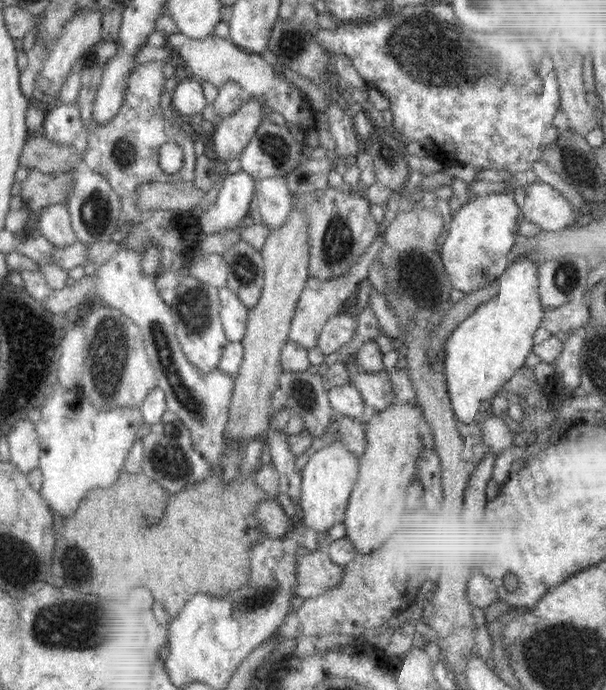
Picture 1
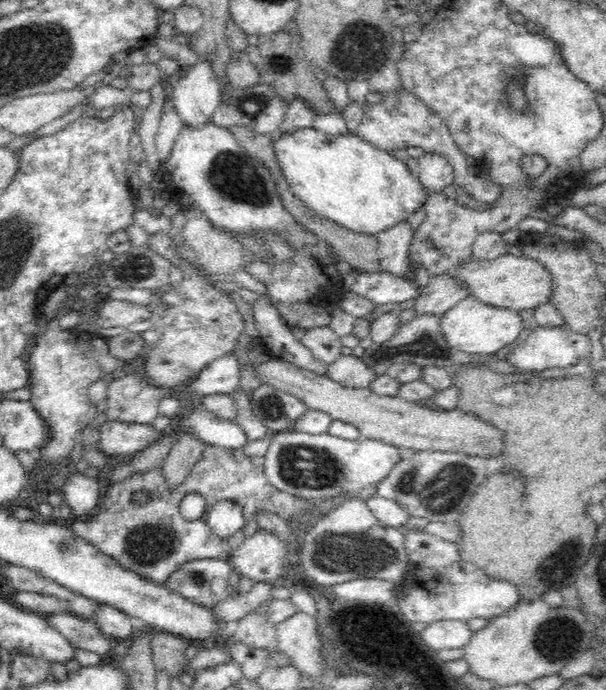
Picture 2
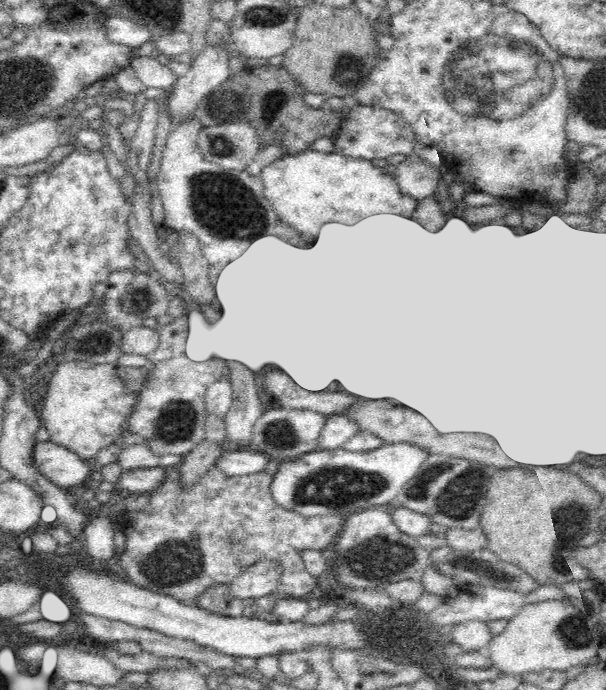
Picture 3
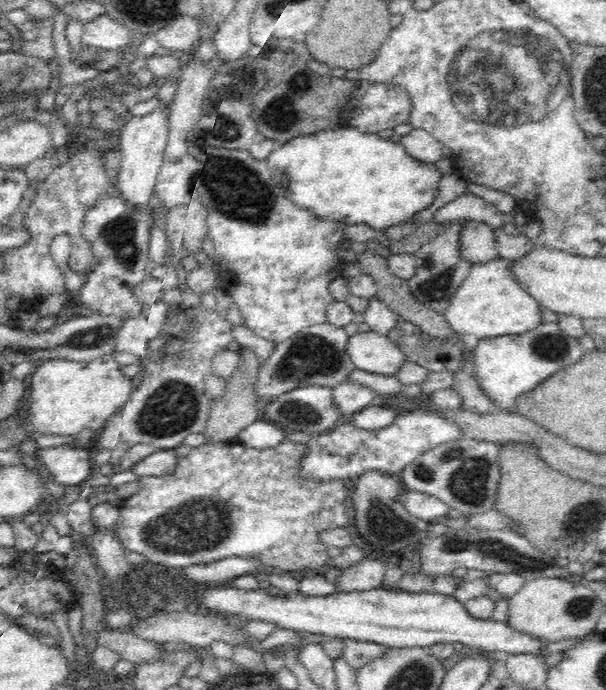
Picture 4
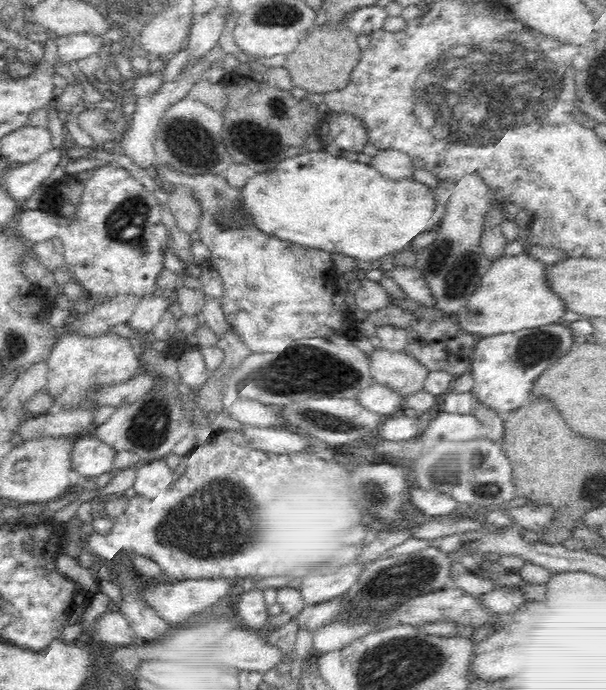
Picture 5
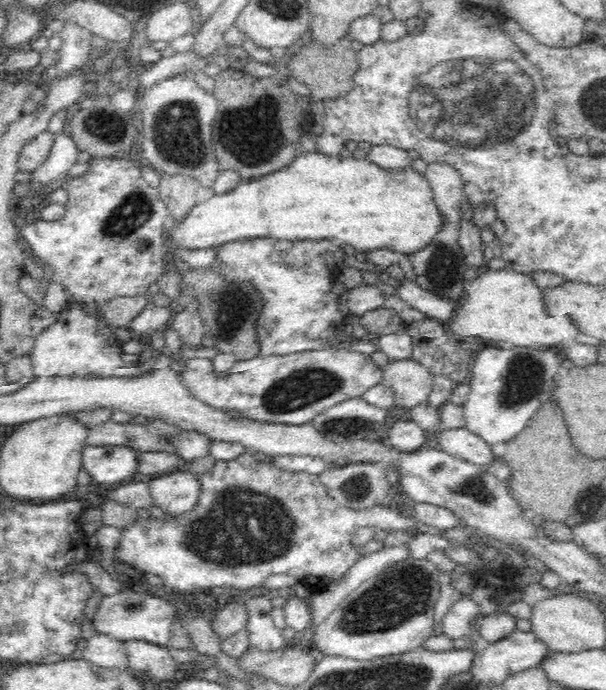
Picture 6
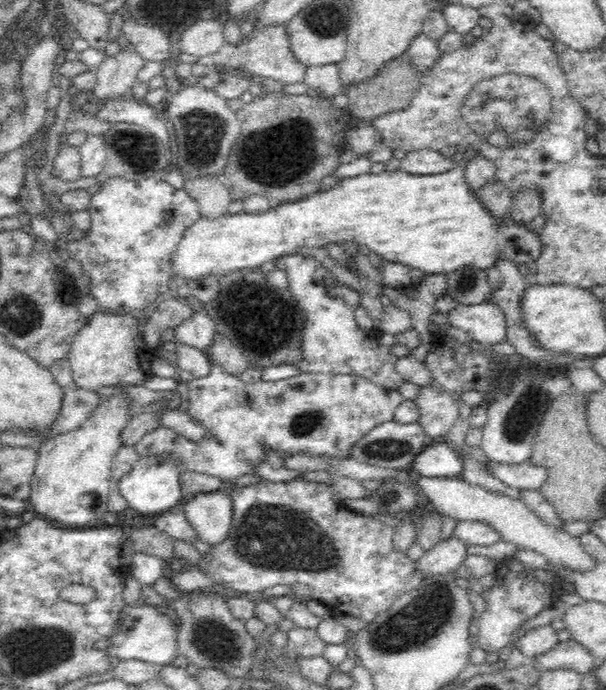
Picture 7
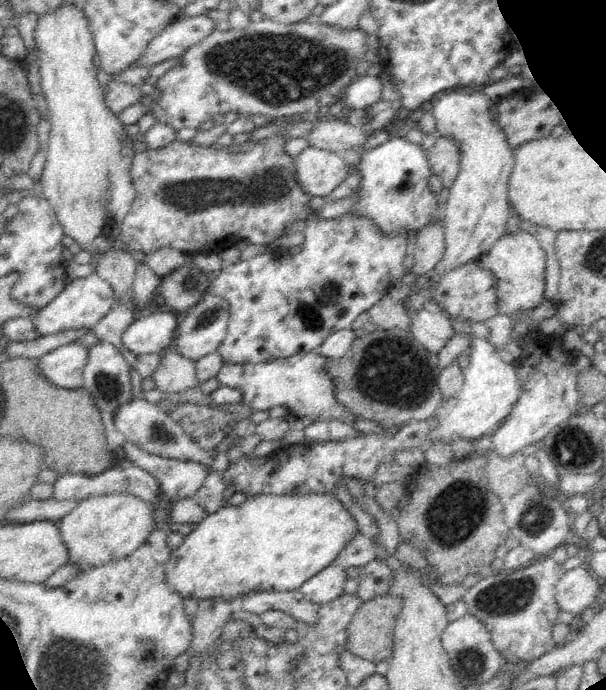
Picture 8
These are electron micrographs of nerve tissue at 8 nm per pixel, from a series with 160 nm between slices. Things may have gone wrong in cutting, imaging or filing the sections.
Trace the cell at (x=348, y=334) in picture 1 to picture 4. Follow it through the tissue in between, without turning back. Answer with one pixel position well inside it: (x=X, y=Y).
(x=319, y=356)

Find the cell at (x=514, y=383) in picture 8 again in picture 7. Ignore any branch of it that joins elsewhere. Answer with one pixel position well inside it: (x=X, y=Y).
(x=435, y=223)

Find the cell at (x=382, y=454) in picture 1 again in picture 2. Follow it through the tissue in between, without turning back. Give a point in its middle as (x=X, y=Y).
(x=516, y=282)

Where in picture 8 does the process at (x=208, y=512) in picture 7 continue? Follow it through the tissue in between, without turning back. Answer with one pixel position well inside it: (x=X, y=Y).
(x=317, y=172)

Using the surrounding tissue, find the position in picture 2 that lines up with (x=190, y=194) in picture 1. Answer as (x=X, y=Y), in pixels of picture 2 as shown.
(x=181, y=471)

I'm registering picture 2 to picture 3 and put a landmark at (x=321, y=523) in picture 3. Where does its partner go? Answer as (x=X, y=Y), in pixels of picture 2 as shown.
(x=310, y=504)

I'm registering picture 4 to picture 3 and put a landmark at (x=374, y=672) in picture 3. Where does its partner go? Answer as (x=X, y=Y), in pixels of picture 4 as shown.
(x=383, y=655)

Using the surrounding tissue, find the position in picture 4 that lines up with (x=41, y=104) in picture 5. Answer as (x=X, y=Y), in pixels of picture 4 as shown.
(x=49, y=98)

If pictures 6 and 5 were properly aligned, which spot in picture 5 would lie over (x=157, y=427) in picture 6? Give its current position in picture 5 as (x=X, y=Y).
(x=147, y=419)

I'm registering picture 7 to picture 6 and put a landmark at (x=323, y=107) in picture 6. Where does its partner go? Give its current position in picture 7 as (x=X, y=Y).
(x=363, y=124)

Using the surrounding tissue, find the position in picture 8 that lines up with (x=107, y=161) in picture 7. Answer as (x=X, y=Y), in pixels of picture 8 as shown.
(x=598, y=428)

